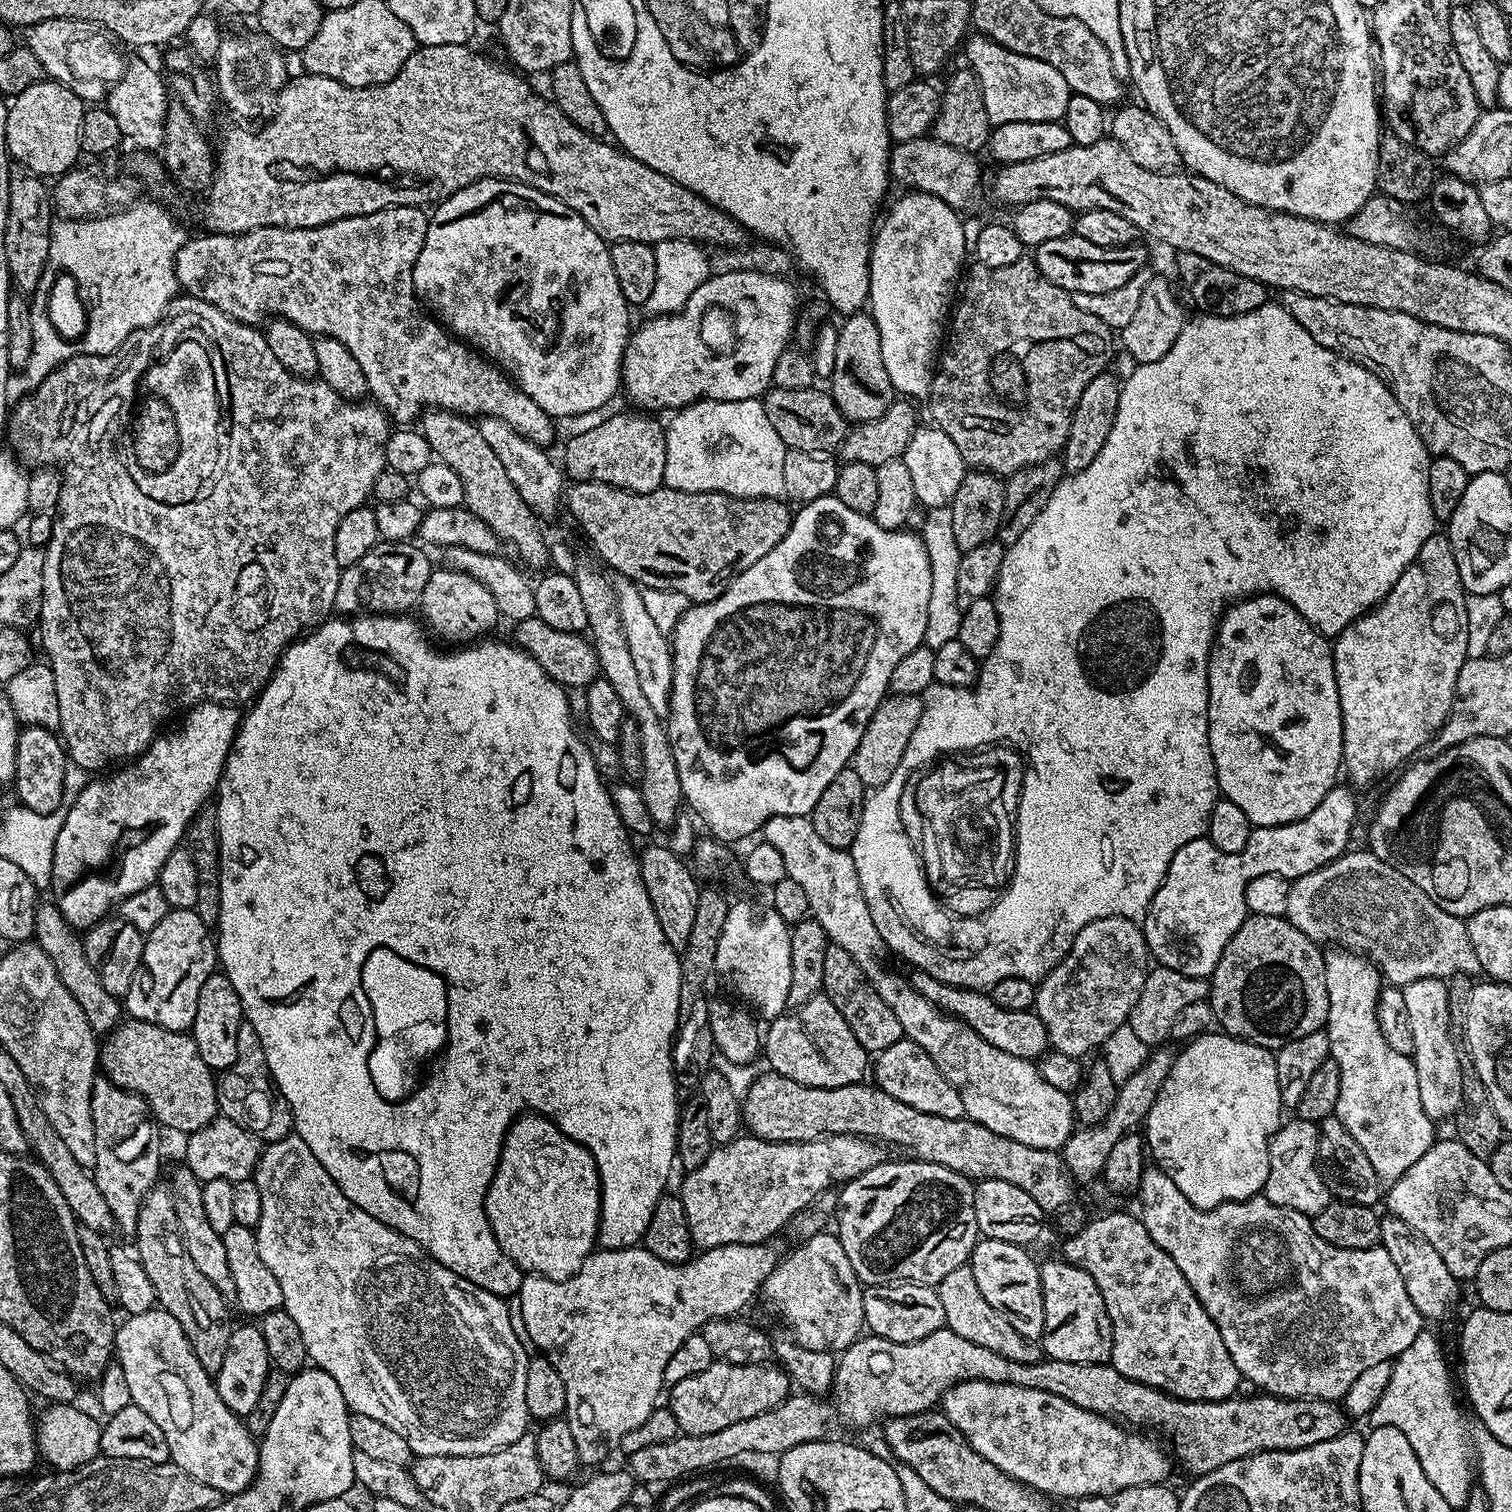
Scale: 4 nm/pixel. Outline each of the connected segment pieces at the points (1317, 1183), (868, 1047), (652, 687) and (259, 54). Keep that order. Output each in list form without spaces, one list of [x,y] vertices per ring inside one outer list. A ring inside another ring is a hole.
[[[1292,1118],[1289,1124],[1287,1121],[1272,1135],[1272,1140],[1268,1143],[1270,1174],[1264,1183],[1262,1195],[1270,1202],[1274,1202],[1274,1206],[1298,1210],[1304,1216],[1314,1217],[1322,1210],[1326,1210],[1328,1204],[1333,1203],[1334,1196],[1328,1189],[1319,1166],[1316,1165],[1316,1155],[1321,1148],[1318,1143],[1320,1139],[1317,1121],[1299,1118]]]
[[[829,943],[822,982],[823,995],[828,996],[834,1006],[838,1006],[838,1014],[846,1018],[846,1026],[854,1030],[854,1038],[858,1038],[858,1042],[869,1054],[879,1054],[899,1040],[905,1039],[902,1022],[894,1018],[894,1010],[890,1010],[890,1006],[882,1002],[882,998],[874,990],[872,981],[860,969],[858,962],[854,962],[854,958],[850,958],[850,954],[842,950],[842,946]]]
[[[620,578],[615,581],[615,586],[618,594],[618,611],[622,613],[622,630],[625,631],[626,642],[630,645],[630,654],[642,691],[650,702],[650,707],[654,709],[654,714],[661,718],[667,717],[674,682],[674,662],[669,637],[662,630],[658,630],[658,625],[646,611],[646,602],[642,602],[639,584],[633,584],[627,578]]]
[[[225,35],[214,61],[214,83],[223,107],[225,104],[234,115],[244,120],[256,120],[264,115],[267,117],[273,111],[276,97],[290,79],[288,68],[284,65],[285,53],[267,36],[255,35]]]

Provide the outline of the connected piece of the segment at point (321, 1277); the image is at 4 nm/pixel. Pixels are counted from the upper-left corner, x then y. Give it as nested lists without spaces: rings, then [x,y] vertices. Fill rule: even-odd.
[[[289,1134],[281,1140],[273,1140],[261,1151],[260,1160],[256,1163],[254,1179],[258,1186],[258,1194],[262,1194],[262,1218],[254,1229],[258,1258],[266,1262],[270,1274],[278,1278],[278,1286],[282,1286],[282,1308],[302,1332],[305,1342],[307,1359],[313,1365],[326,1370],[327,1376],[338,1382],[338,1390],[342,1398],[346,1398],[349,1409],[353,1413],[364,1414],[371,1419],[385,1423],[390,1430],[406,1438],[410,1450],[417,1457],[421,1456],[481,1456],[502,1450],[528,1431],[530,1417],[526,1410],[526,1378],[530,1356],[518,1342],[518,1334],[514,1334],[514,1326],[510,1322],[508,1304],[501,1297],[490,1294],[490,1290],[482,1290],[466,1278],[454,1274],[442,1262],[438,1262],[429,1252],[424,1251],[421,1244],[415,1244],[401,1232],[394,1231],[390,1226],[378,1222],[366,1210],[354,1206],[346,1194],[326,1174],[326,1166],[314,1158],[314,1150],[302,1142],[302,1138]]]

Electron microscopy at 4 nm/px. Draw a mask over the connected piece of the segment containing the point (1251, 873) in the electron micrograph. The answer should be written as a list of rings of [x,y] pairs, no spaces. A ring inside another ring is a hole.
[[[1331,788],[1326,798],[1322,798],[1322,802],[1318,802],[1318,806],[1314,806],[1306,818],[1269,828],[1253,827],[1246,846],[1240,852],[1218,850],[1218,846],[1206,838],[1186,842],[1186,846],[1182,846],[1178,854],[1170,858],[1170,870],[1166,870],[1162,886],[1154,894],[1142,917],[1142,929],[1151,959],[1157,965],[1178,970],[1187,976],[1211,977],[1212,971],[1218,966],[1218,958],[1222,958],[1222,950],[1226,950],[1230,938],[1234,938],[1238,926],[1242,926],[1250,914],[1246,902],[1246,886],[1250,886],[1254,878],[1278,872],[1291,882],[1326,866],[1331,860],[1336,860],[1349,851],[1348,839],[1356,824],[1356,796],[1351,792],[1353,789],[1348,788]]]

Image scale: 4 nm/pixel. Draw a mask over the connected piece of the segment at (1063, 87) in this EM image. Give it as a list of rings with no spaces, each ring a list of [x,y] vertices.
[[[969,35],[966,40],[967,48],[966,64],[980,83],[980,93],[989,125],[1063,121],[1070,89],[1062,74],[1053,66],[1039,61],[1038,58],[1026,57],[1024,54],[1004,49],[984,35]]]

